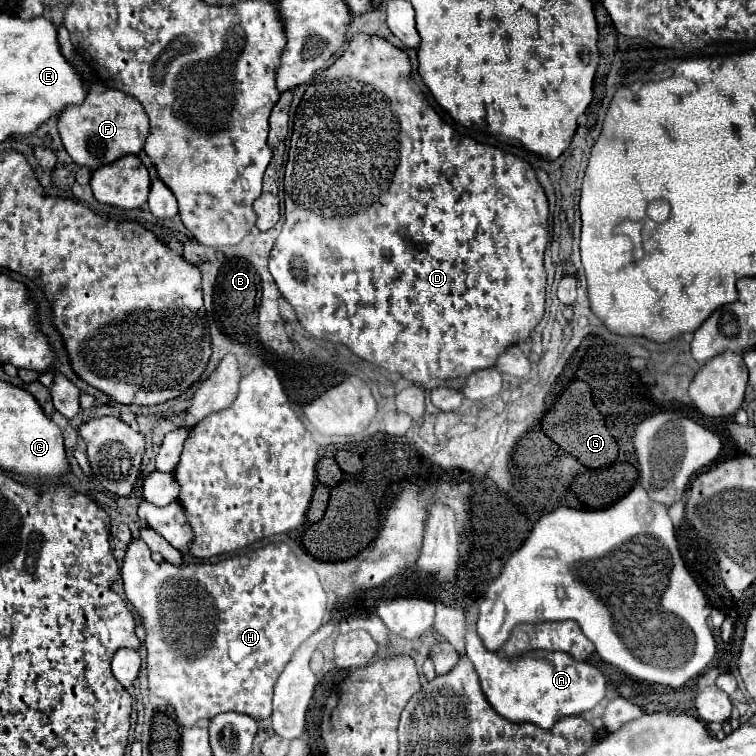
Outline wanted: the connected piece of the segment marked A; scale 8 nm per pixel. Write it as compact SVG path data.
M476 628L466 629L466 655L474 663L482 691L494 711L514 723L534 723L550 729L560 717L590 711L606 695L604 675L586 661L576 661L562 651L528 651L520 657L500 657L486 651Z

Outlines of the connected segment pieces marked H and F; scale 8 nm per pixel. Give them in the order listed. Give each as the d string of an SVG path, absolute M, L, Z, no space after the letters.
M138 539L138 541L132 541L128 545L128 551L126 551L126 557L124 557L124 563L122 563L122 581L124 581L126 599L130 601L134 611L140 615L144 629L146 629L146 641L144 643L146 643L146 649L148 649L148 657L146 657L148 689L150 689L150 693L166 699L174 707L176 717L182 725L194 725L198 719L212 719L212 717L216 717L218 713L224 713L224 711L246 713L246 715L254 717L256 721L268 719L272 715L272 689L274 689L276 679L284 671L292 653L308 639L308 635L312 635L322 625L322 617L324 617L324 611L326 611L326 595L324 595L322 583L318 579L318 573L308 563L300 561L286 543L270 543L270 545L228 557L228 559L218 561L218 563L188 563L188 565L176 567L172 563L154 563L146 543Z
M94 85L88 99L82 105L70 105L58 117L58 131L68 155L90 171L114 163L124 155L138 155L148 139L150 123L144 107L130 95L110 89L106 85Z

